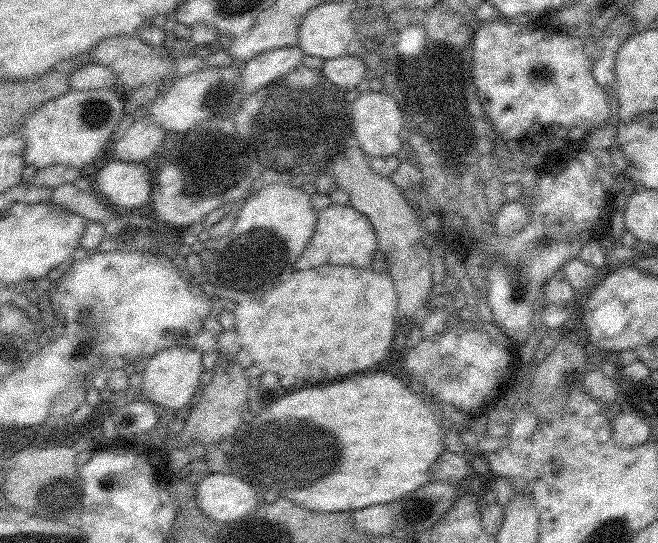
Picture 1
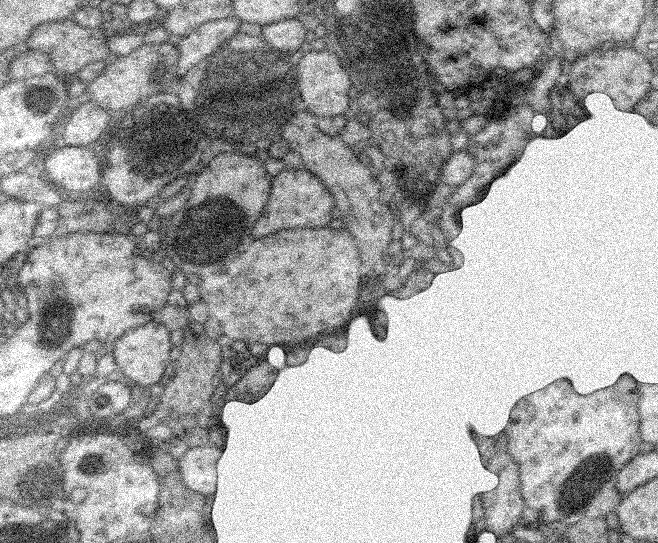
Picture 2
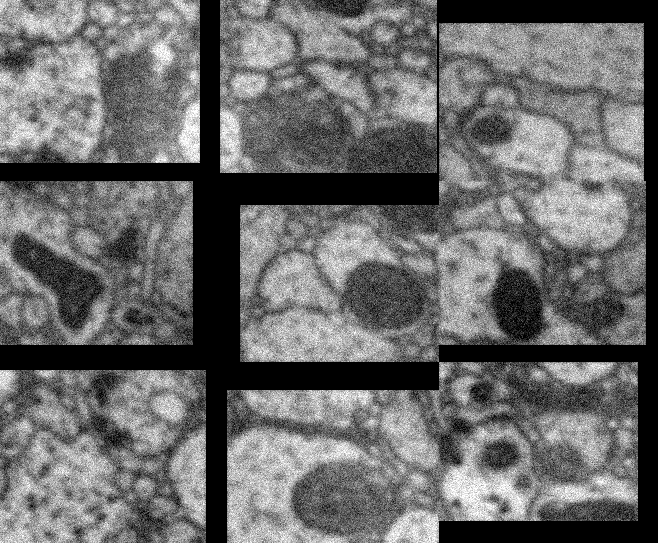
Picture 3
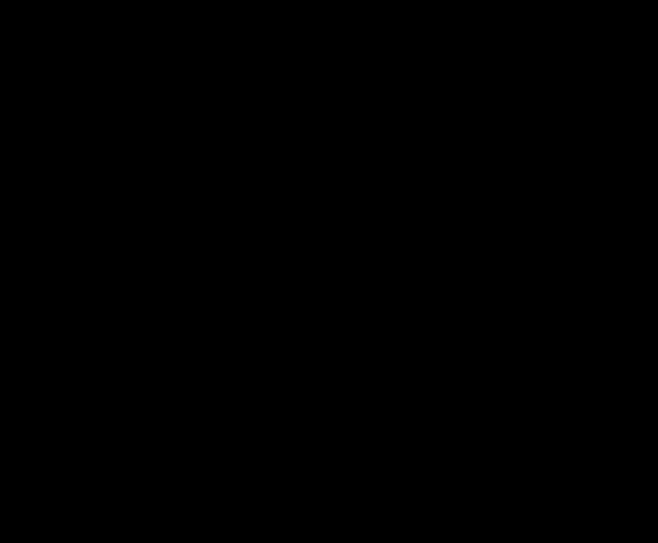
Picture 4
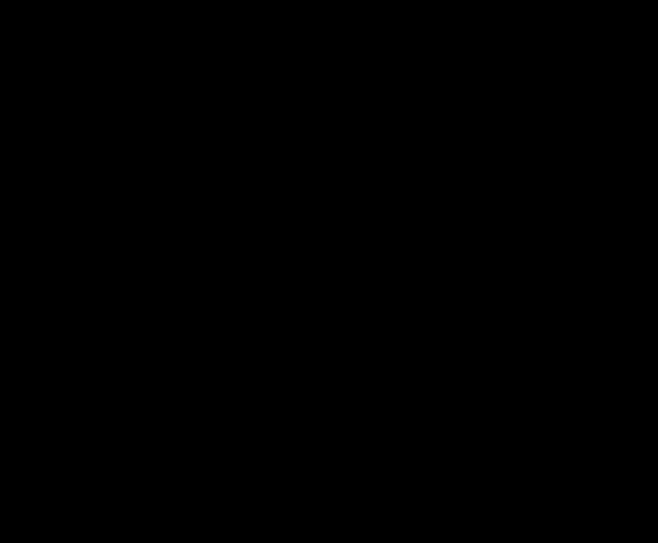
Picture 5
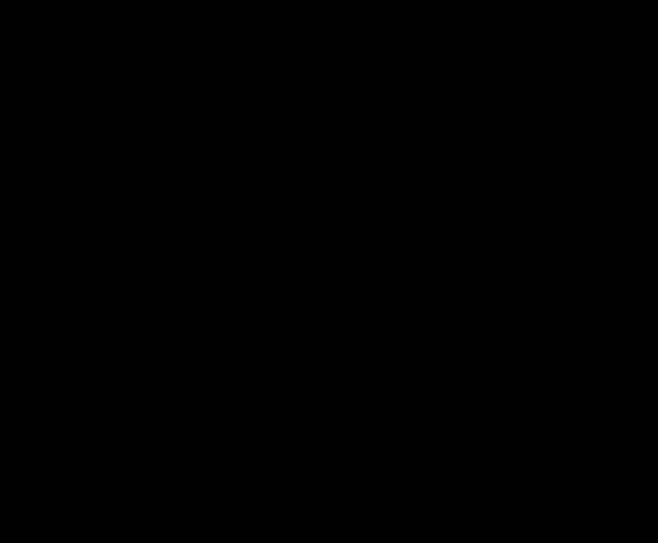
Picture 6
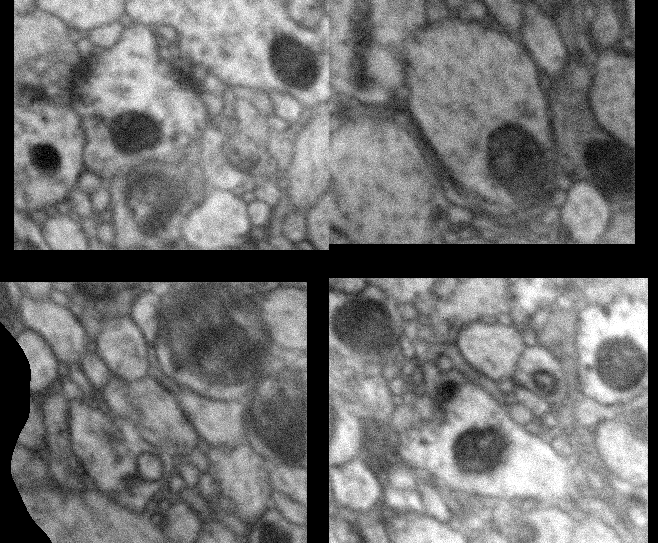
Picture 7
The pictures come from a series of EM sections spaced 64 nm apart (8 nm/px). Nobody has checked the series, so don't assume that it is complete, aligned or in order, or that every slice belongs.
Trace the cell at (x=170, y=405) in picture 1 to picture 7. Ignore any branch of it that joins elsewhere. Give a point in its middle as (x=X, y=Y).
(x=490, y=347)

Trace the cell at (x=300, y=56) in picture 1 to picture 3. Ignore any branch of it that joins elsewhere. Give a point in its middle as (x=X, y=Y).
(x=344, y=84)

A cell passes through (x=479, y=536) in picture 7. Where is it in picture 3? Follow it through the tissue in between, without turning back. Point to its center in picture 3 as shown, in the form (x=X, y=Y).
(x=629, y=267)

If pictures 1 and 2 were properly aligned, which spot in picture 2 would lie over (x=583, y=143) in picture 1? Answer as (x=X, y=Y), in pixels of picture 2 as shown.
(x=529, y=85)

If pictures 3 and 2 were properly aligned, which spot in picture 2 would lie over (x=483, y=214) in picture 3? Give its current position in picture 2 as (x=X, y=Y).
(x=72, y=217)

